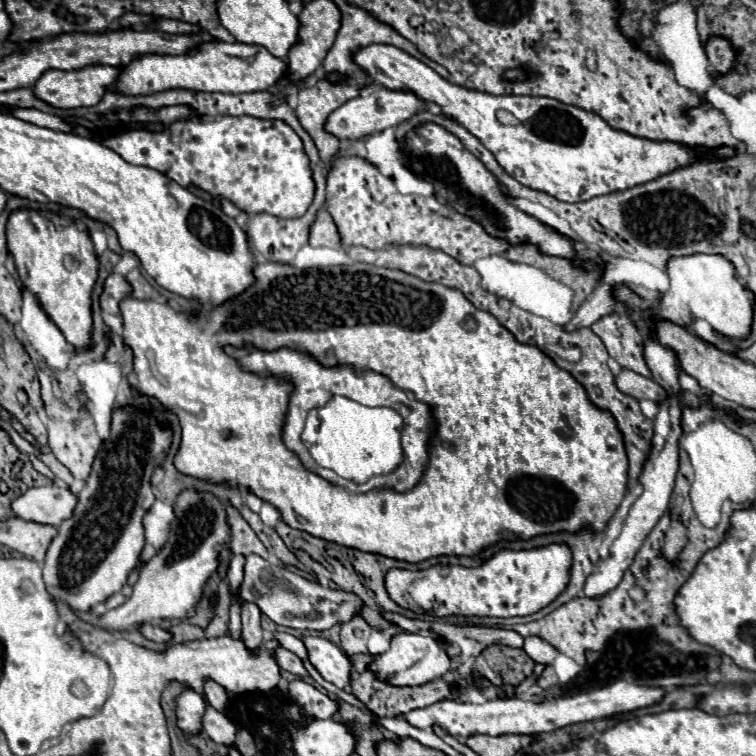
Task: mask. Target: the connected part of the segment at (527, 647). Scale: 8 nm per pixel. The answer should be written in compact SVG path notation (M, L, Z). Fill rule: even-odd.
M528 636L526 642L524 642L524 652L534 660L534 662L540 662L540 664L552 664L556 660L556 656L560 654L550 642L546 642L544 638L540 636Z

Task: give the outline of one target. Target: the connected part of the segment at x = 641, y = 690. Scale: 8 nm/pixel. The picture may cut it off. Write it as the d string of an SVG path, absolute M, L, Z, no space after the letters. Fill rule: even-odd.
M616 680L604 688L596 688L592 692L580 692L568 698L544 700L544 702L528 702L520 698L496 698L486 704L470 704L470 702L454 702L442 700L426 708L418 708L412 712L402 714L402 718L414 728L432 728L440 726L450 736L468 738L472 734L488 734L488 736L502 736L502 734L536 734L536 732L552 732L576 722L588 722L596 718L608 718L622 712L632 712L638 708L652 706L664 698L664 688L654 686L640 686L628 680Z

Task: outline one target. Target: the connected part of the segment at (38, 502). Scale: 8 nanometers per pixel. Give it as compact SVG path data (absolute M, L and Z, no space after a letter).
M50 484L42 488L30 488L24 496L12 502L12 508L14 514L22 520L32 520L58 528L68 516L72 516L76 502L76 494L72 494L70 488Z

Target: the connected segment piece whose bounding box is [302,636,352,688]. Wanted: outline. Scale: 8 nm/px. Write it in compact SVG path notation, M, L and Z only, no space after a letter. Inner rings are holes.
M306 636L302 640L308 648L310 662L324 676L324 680L332 682L338 688L350 686L352 662L336 644L332 644L330 640L318 638L318 636Z

